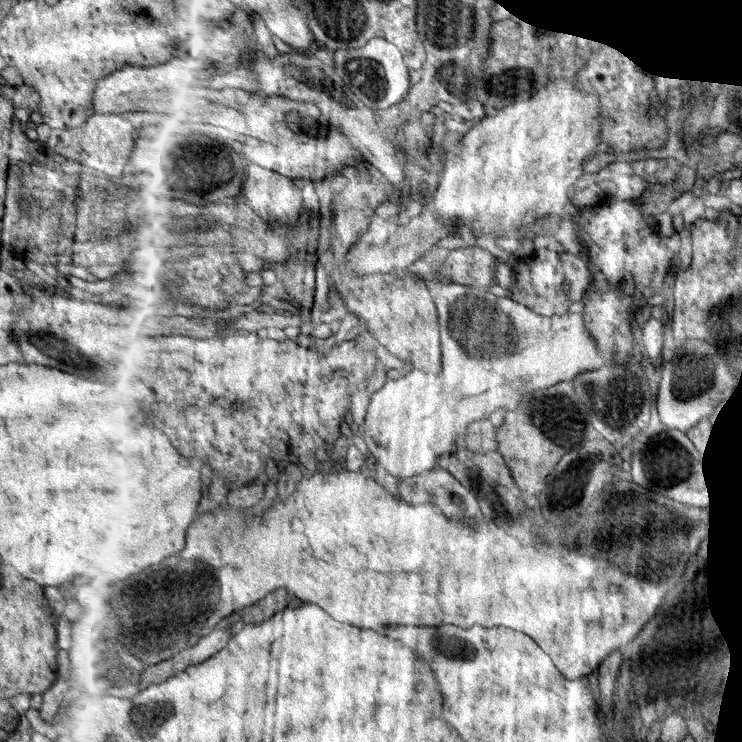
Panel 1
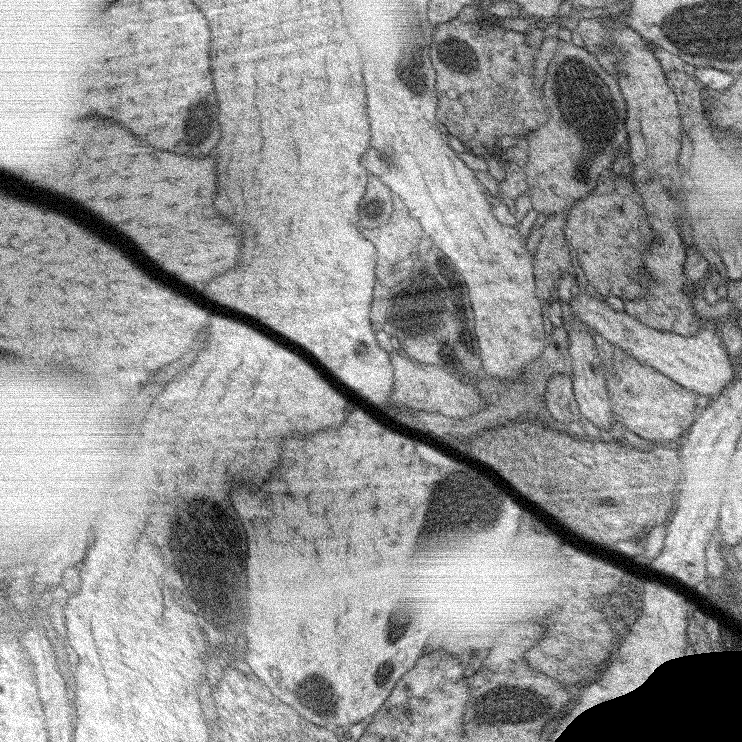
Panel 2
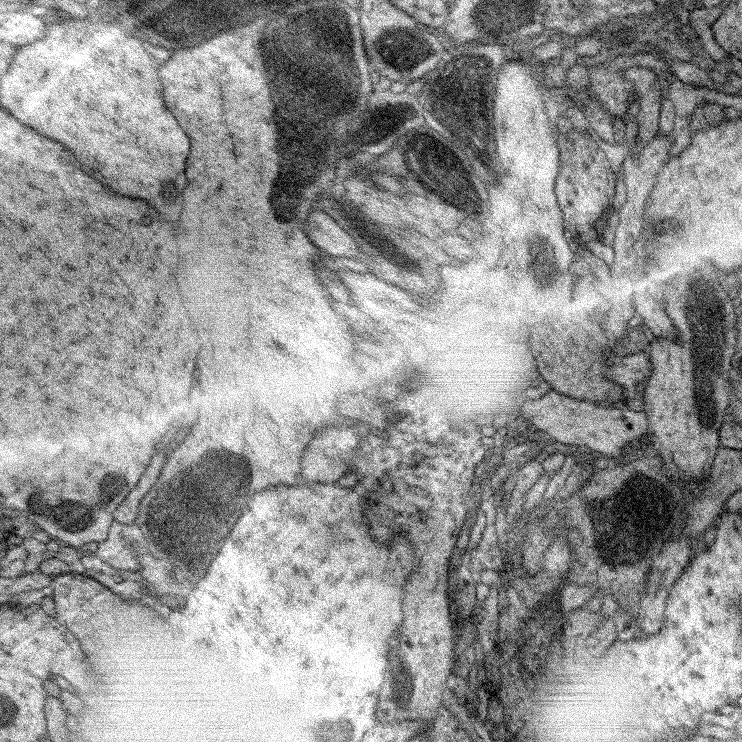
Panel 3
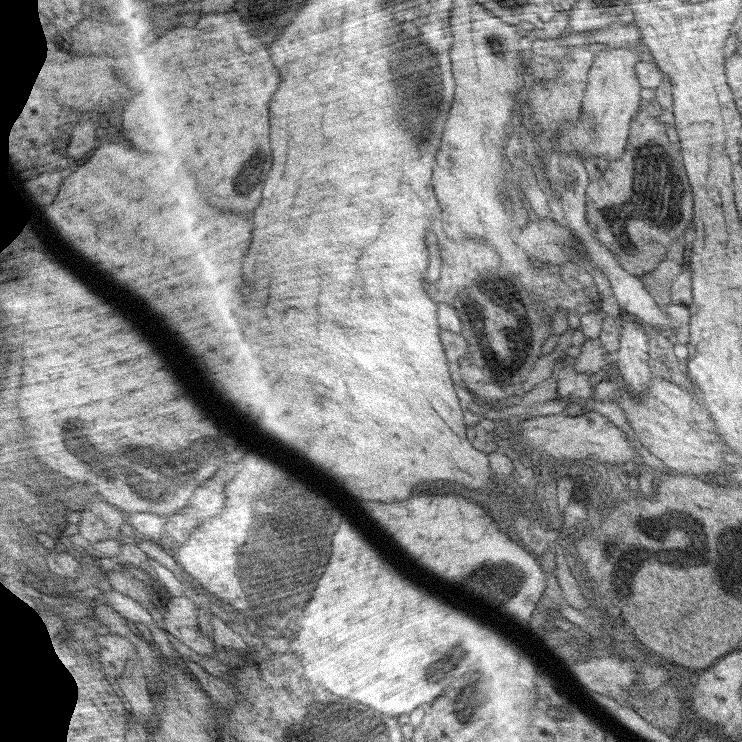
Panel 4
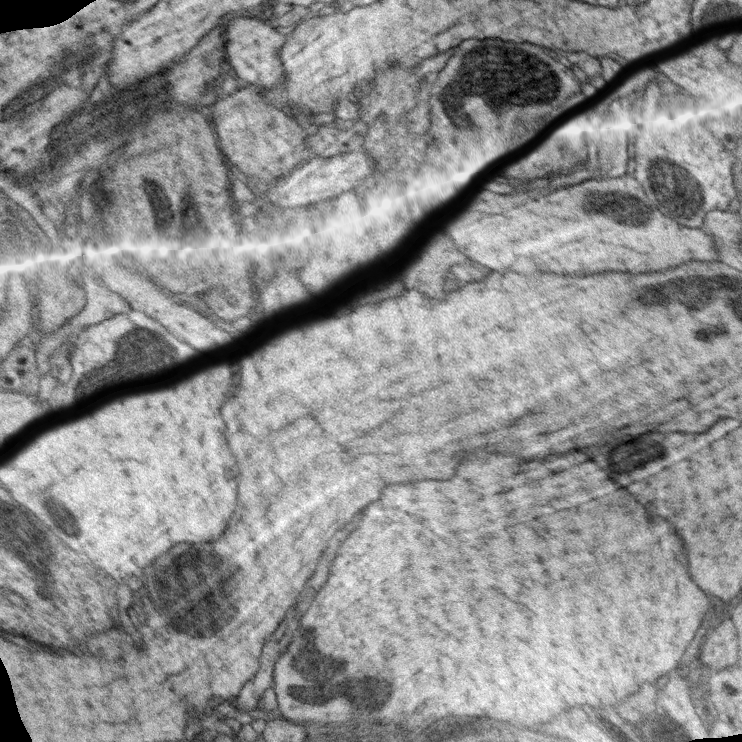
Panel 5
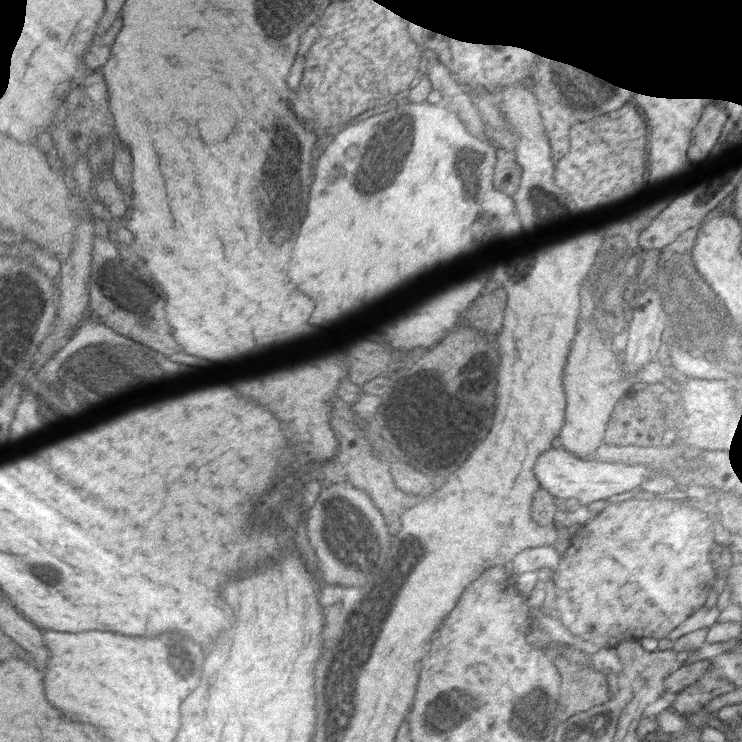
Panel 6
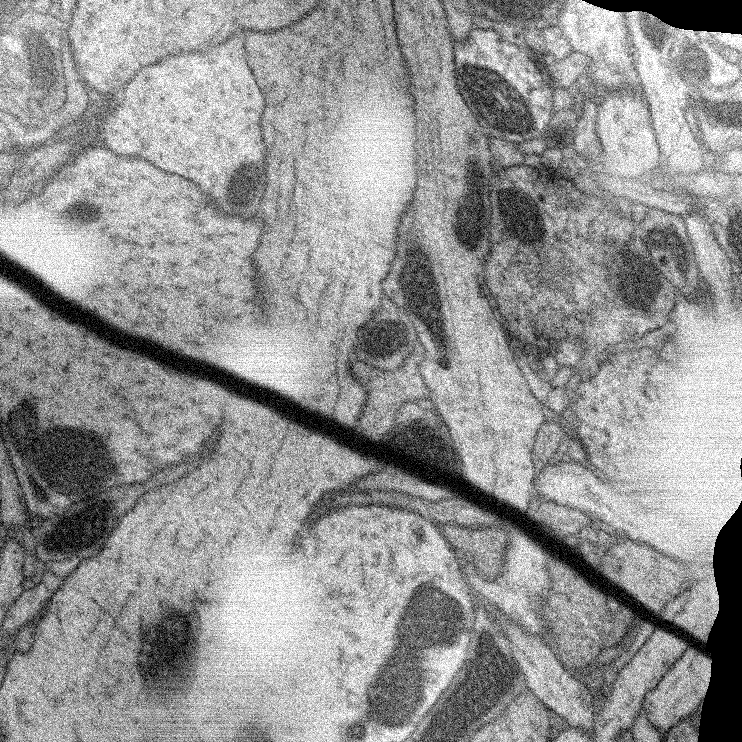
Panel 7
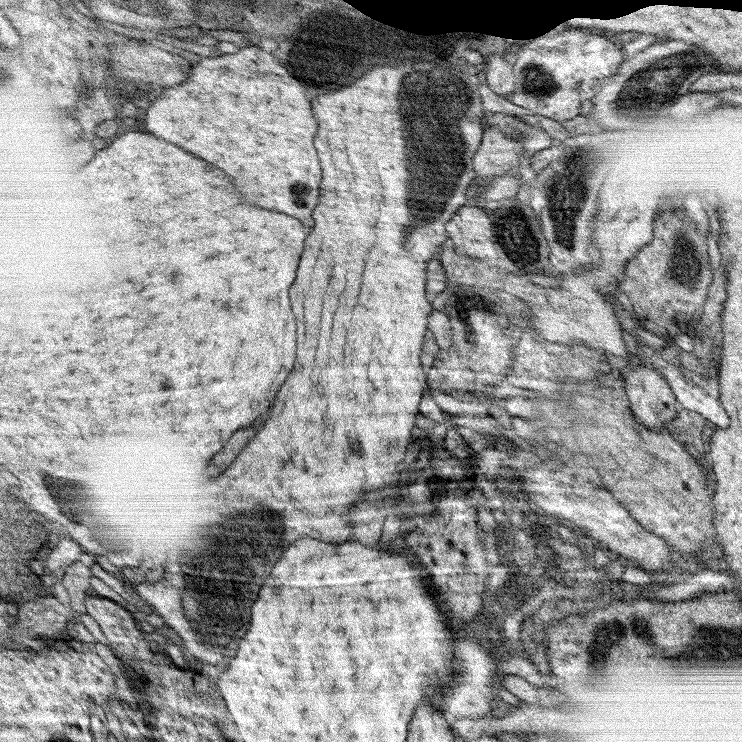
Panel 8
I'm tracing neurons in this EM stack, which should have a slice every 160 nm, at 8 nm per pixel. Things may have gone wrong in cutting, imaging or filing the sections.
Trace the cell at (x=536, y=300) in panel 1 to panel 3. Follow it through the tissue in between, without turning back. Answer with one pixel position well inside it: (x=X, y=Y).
(x=586, y=188)

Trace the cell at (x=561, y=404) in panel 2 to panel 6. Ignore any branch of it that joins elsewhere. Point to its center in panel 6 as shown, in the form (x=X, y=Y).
(x=597, y=373)

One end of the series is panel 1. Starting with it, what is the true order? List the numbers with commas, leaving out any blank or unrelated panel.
1, 3, 8, 4, 5, 2, 7, 6

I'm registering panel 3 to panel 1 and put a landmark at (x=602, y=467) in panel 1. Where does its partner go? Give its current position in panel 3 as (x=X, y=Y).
(x=369, y=104)

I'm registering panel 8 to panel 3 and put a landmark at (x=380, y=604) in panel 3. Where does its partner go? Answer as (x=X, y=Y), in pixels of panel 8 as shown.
(x=387, y=673)

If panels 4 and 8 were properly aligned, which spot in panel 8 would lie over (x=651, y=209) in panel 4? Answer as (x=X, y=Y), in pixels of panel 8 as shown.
(x=687, y=290)

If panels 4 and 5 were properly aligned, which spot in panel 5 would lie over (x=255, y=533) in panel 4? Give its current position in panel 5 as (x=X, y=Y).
(x=238, y=627)

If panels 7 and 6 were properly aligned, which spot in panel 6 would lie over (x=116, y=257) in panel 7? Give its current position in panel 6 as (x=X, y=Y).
(x=66, y=541)

